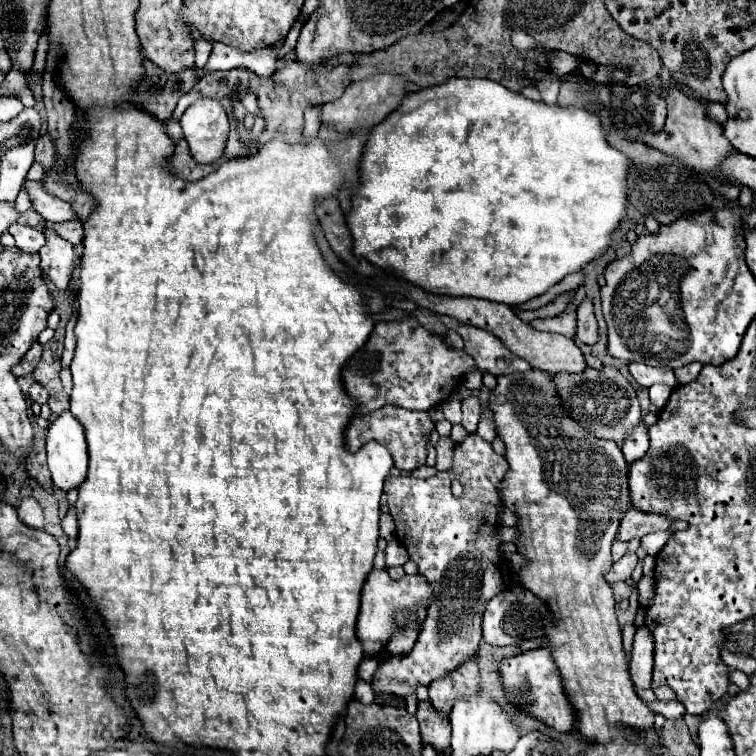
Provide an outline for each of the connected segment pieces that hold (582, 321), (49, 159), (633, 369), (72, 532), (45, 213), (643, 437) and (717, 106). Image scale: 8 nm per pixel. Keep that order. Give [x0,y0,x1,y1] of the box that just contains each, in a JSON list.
[[578,298,598,344],[36,132,56,168],[628,364,678,388],[62,508,78,538],[24,182,78,222],[622,424,648,464],[704,102,726,124]]

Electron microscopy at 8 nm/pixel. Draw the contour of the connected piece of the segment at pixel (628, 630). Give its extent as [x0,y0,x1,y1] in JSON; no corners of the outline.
[622,624,636,661]

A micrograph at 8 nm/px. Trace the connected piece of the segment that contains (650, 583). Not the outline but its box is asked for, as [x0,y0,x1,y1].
[638,576,654,610]

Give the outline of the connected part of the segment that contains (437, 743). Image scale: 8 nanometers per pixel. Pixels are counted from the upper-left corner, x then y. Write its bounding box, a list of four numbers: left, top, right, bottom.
[416,700,450,752]

